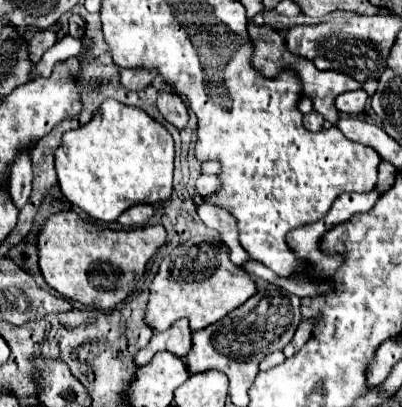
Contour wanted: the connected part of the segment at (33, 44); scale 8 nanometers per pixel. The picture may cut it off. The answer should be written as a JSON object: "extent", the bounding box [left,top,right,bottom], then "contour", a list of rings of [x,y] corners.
{"extent":[27,29,55,63],"contour":[[[47,29],[47,31],[37,31],[31,39],[27,39],[27,53],[29,53],[29,61],[37,63],[41,59],[41,55],[55,45],[55,31]]]}

